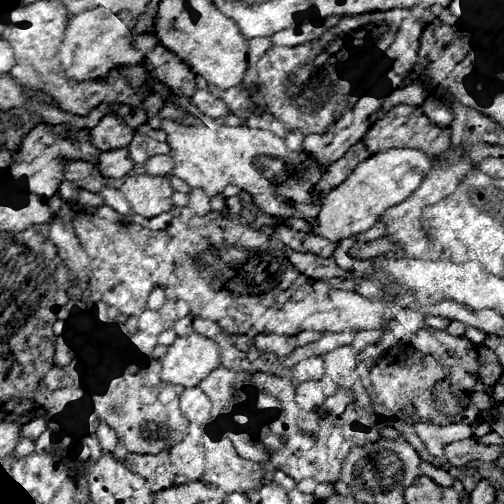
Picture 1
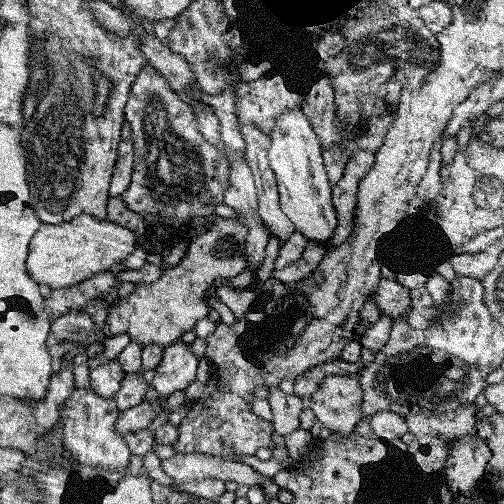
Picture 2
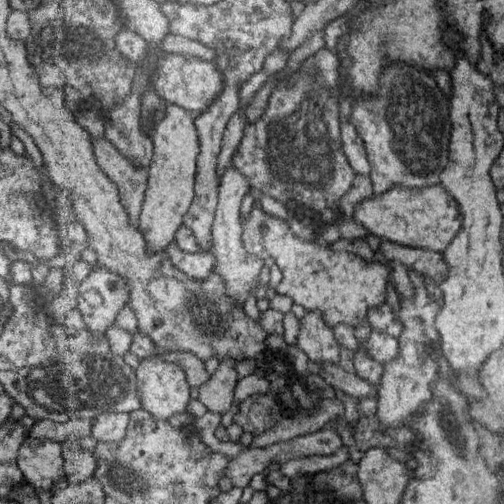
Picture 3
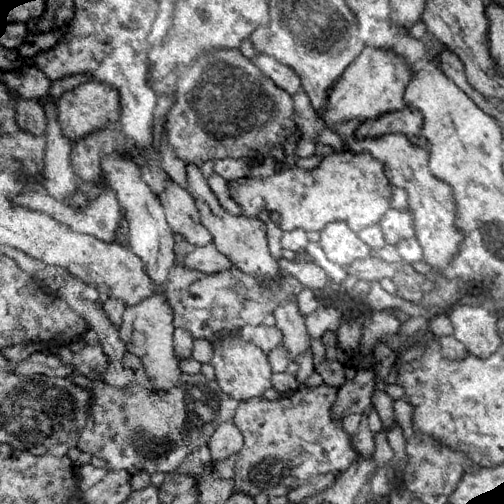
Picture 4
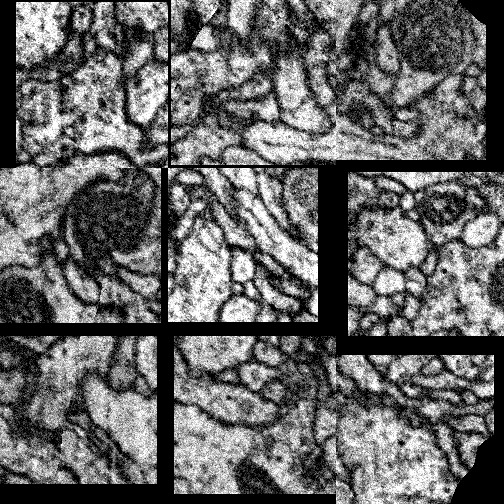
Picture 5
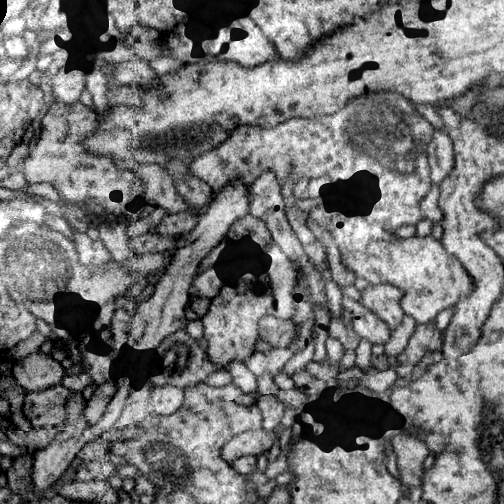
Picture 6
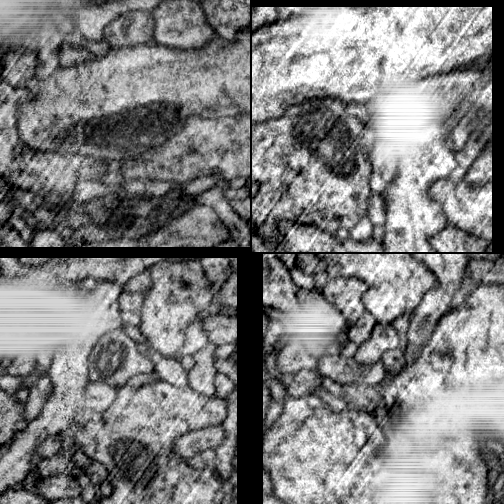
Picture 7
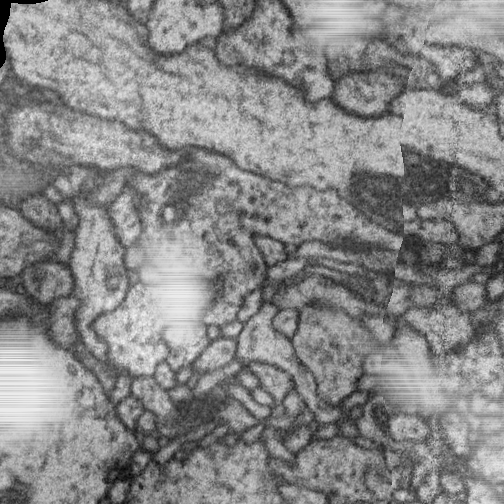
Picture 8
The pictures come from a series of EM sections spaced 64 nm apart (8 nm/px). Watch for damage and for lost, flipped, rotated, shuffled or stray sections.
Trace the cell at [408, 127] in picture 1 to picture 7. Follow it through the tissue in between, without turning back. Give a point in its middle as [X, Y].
[180, 24]

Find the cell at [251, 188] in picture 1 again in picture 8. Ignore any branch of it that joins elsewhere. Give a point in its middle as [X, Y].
[134, 331]

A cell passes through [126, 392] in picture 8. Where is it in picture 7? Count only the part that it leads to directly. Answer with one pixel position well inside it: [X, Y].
[401, 324]

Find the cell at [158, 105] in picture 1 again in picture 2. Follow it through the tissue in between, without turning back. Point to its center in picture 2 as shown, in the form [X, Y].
[77, 328]

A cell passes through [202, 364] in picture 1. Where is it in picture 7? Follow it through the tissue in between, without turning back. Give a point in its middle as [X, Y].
[178, 293]

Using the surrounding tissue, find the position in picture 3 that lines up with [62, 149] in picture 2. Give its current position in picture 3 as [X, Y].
[406, 112]

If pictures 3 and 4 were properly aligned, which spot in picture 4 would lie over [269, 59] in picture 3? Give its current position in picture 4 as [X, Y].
[149, 43]

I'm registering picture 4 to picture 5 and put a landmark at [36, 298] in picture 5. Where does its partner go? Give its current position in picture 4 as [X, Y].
[306, 33]

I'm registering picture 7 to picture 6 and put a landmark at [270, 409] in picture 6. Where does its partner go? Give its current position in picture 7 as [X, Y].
[232, 402]

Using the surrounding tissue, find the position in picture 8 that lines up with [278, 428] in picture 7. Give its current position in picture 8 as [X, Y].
[242, 481]

